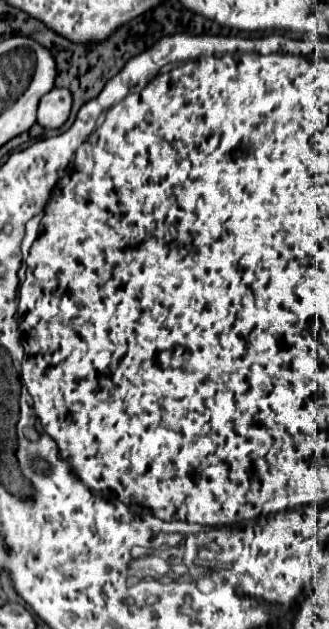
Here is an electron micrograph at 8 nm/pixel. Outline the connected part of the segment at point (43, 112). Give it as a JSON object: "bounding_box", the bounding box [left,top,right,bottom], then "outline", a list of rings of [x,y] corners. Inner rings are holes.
{"bounding_box":[38,88,72,128],"outline":[[[52,88],[46,96],[40,98],[38,106],[38,124],[44,128],[60,128],[72,108],[72,94],[66,88]]]}

